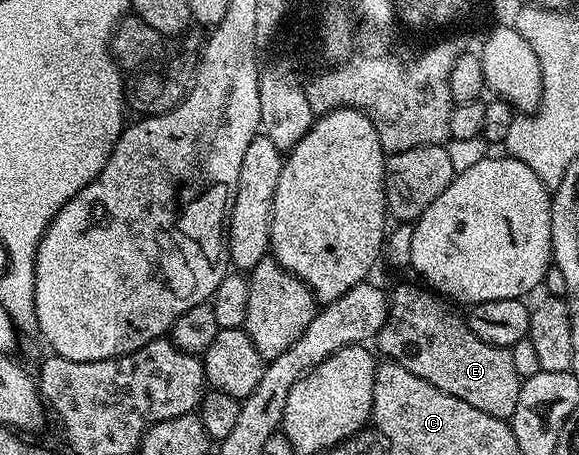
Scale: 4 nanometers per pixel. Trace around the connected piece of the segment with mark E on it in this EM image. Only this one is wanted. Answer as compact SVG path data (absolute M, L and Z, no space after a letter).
M405 282L395 287L393 294L391 290L389 319L377 333L376 349L381 349L388 361L427 380L427 384L435 384L435 388L467 400L471 408L479 408L487 416L512 419L523 379L515 372L511 349L479 340L469 330L466 319L462 315L460 318L442 295L424 285L416 285Z

